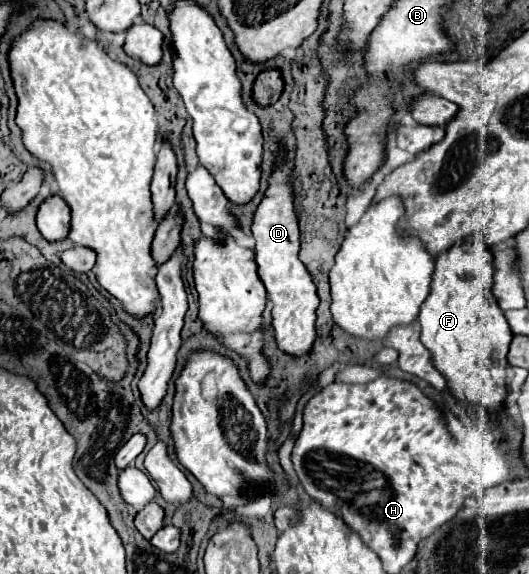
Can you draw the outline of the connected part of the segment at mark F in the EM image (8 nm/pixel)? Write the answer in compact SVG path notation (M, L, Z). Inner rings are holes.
M469 236L437 254L429 288L431 292L421 304L417 320L421 324L421 342L429 348L433 364L445 374L455 398L465 404L485 406L487 412L499 412L509 394L507 350L513 334L491 292L491 248L483 240Z

